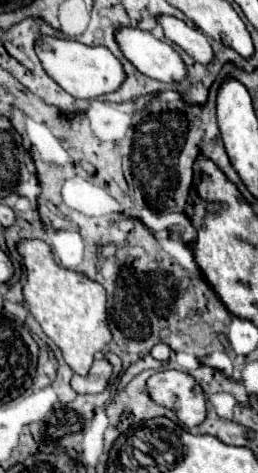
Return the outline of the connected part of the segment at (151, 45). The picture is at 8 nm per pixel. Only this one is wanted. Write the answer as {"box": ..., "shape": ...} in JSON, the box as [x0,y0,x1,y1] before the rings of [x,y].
{"box":[114,28,186,82],"shape":[[[120,28],[114,38],[122,54],[146,76],[160,82],[174,82],[186,78],[186,66],[172,44],[158,40],[152,32],[140,28]]]}

